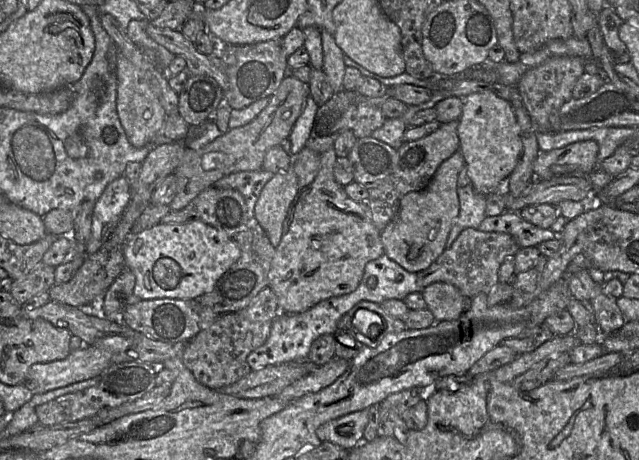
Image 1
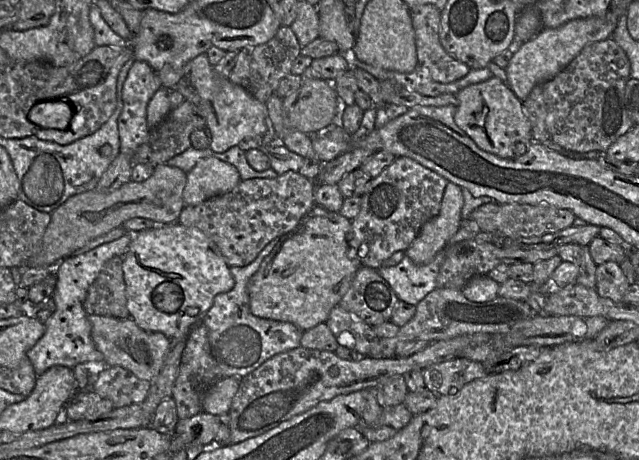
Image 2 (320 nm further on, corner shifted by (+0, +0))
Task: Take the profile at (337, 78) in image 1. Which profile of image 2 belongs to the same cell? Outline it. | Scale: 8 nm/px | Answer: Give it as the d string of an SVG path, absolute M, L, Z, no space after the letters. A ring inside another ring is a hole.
M314 205L291 232L278 238L275 247L250 278L248 293L251 313L260 318L290 322L303 332L325 323L329 313L339 304L356 272L362 266L349 250L347 238L351 223L351 220L339 212L331 212L322 206Z

